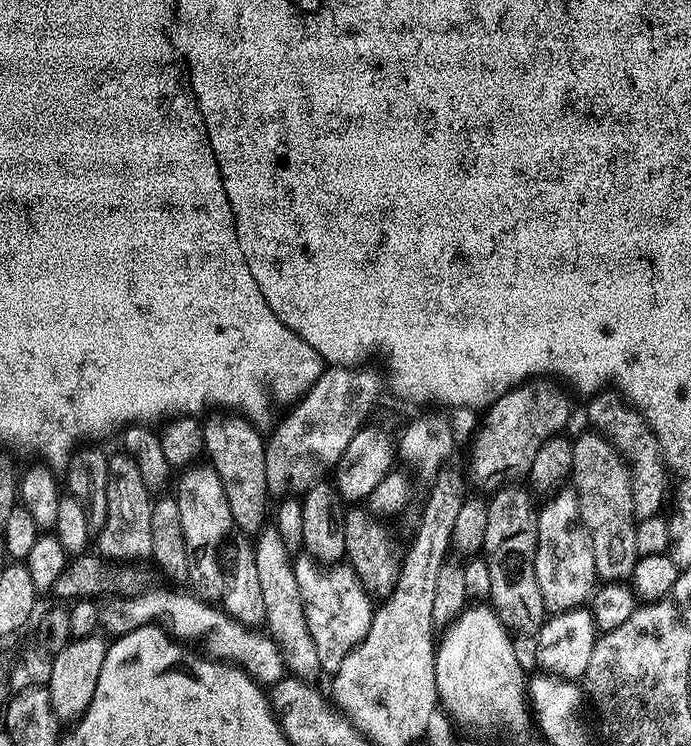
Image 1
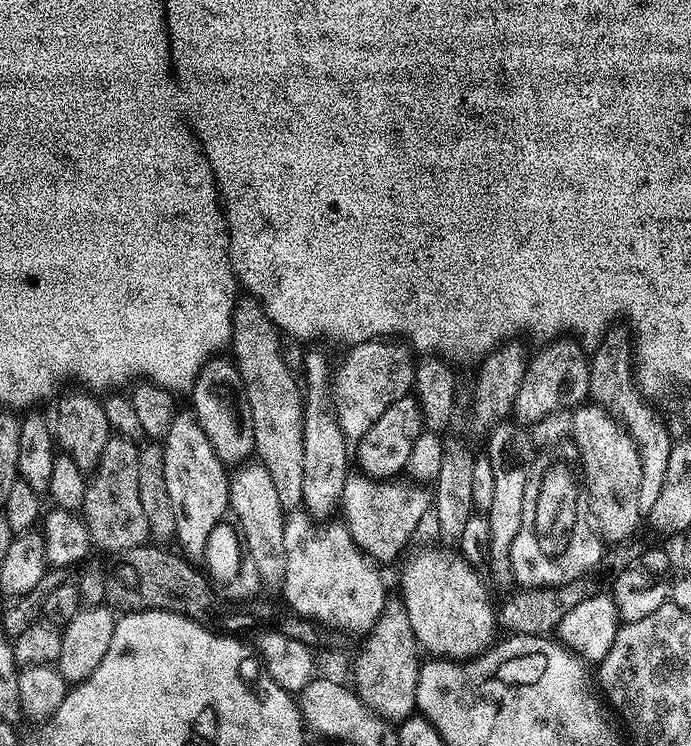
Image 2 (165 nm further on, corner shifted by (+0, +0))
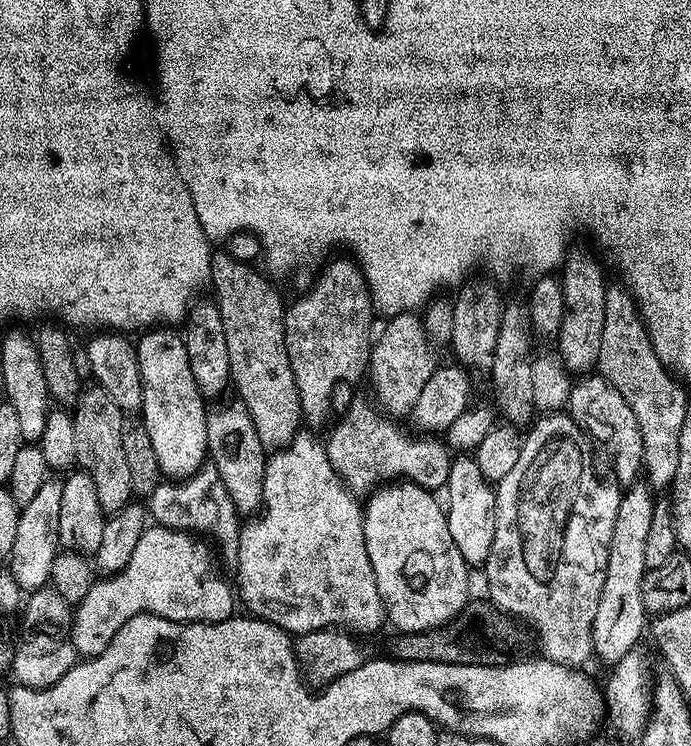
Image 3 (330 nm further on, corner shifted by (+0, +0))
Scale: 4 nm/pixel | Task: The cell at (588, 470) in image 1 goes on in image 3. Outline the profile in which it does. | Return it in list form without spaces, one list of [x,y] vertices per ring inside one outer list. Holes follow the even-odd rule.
[[[588,374],[573,383],[566,412],[567,415],[580,420],[580,426],[588,425],[588,428],[595,432],[594,438],[598,438],[600,442],[606,442],[616,451],[614,471],[620,485],[631,486],[637,483],[644,466],[644,451],[642,450],[642,434],[638,430],[638,418],[634,418],[634,410],[630,410],[630,402],[626,402],[626,398],[622,398],[622,394],[618,394],[618,390],[614,390],[614,386],[610,386],[610,382],[606,382],[603,376]]]

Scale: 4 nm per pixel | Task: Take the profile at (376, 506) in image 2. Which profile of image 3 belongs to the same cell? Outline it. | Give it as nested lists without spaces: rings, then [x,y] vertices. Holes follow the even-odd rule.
[[[371,399],[368,400],[354,401],[353,404],[345,410],[344,417],[342,417],[340,421],[337,419],[335,423],[331,425],[331,428],[333,427],[332,433],[329,434],[328,440],[326,439],[330,466],[334,466],[334,470],[340,475],[340,479],[344,482],[344,487],[357,498],[367,497],[369,494],[375,492],[376,489],[381,487],[381,485],[383,485],[385,482],[411,482],[413,484],[417,484],[419,488],[426,488],[429,490],[437,490],[436,488],[443,489],[445,485],[447,485],[448,479],[450,478],[450,466],[452,465],[452,461],[454,459],[453,453],[445,444],[445,441],[432,434],[415,434],[416,436],[411,436],[411,434],[408,433],[402,425],[400,425],[403,423],[397,422],[395,419],[393,419],[393,417],[389,416],[387,412],[377,407],[377,405],[373,403]]]

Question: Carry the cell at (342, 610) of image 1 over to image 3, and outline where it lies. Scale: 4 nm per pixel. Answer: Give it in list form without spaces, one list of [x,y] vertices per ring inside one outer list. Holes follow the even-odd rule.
[[[296,435],[286,447],[275,449],[264,461],[264,502],[262,511],[255,518],[249,519],[252,521],[249,524],[247,521],[240,529],[238,558],[234,565],[237,580],[235,580],[235,583],[238,585],[239,599],[240,596],[244,599],[245,606],[249,608],[245,609],[253,617],[277,624],[289,634],[316,632],[320,628],[351,630],[356,634],[376,632],[383,624],[386,624],[386,613],[382,598],[378,594],[378,582],[374,578],[374,566],[370,566],[370,554],[366,554],[366,534],[364,533],[364,513],[361,501],[344,487],[340,475],[334,470],[334,466],[330,466],[327,447],[321,441],[319,444],[314,437],[304,435]]]

